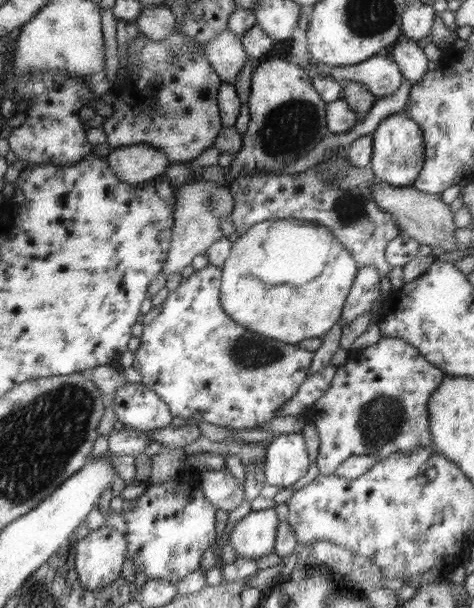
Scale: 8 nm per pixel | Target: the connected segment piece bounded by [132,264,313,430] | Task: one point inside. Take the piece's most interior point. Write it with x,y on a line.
205,366

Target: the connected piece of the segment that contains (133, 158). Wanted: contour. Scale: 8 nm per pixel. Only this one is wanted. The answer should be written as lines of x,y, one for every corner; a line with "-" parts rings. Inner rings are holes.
149,145
113,149
106,157
120,182
141,184
160,177
171,162
168,154

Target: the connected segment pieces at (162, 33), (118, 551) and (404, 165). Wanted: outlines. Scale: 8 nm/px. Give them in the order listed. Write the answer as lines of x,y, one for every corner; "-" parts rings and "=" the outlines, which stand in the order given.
146,6
135,20
140,34
152,38
154,42
164,40
175,28
174,13
170,7
=
100,528
78,540
75,548
75,570
88,590
112,585
122,575
126,560
126,538
114,528
=
406,112
382,120
378,127
371,135
373,142
369,168
374,172
374,177
392,186
412,187
426,161
426,140
422,128

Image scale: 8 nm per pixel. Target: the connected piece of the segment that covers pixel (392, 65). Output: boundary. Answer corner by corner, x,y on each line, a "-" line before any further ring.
376,55
375,57
369,58
366,62
358,62
358,65
353,66
340,66
332,67
322,65
316,62
314,58
309,57
310,64
317,64
324,67
324,76
332,78
333,80
344,80
344,82
357,82
368,88
368,91
376,96
377,98
382,97
384,100
388,100
388,97
392,96
396,90
402,85
403,74
400,71
398,63
390,55
381,56

